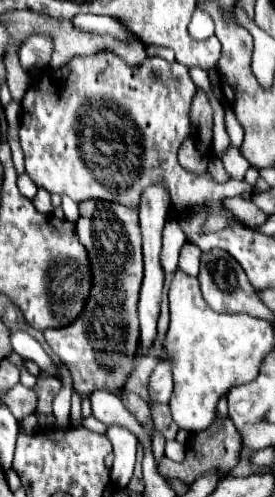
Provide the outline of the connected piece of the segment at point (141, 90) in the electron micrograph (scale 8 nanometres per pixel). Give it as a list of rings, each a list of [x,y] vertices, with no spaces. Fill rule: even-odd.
[[[101,53],[93,57],[75,57],[61,71],[47,69],[31,83],[23,99],[19,139],[21,145],[25,145],[25,171],[35,185],[45,187],[49,193],[69,195],[75,203],[85,199],[107,199],[127,207],[139,207],[141,191],[153,181],[163,181],[171,191],[171,211],[175,215],[183,215],[193,205],[209,199],[221,201],[223,197],[255,193],[257,187],[247,181],[229,179],[227,183],[215,183],[209,173],[199,177],[179,165],[177,149],[183,139],[191,135],[189,105],[195,91],[197,87],[187,67],[169,63],[161,57],[149,57],[139,67],[129,67],[115,53]]]

